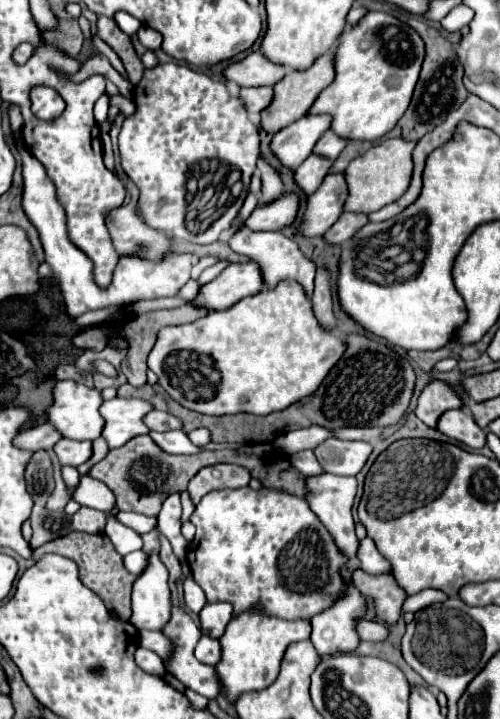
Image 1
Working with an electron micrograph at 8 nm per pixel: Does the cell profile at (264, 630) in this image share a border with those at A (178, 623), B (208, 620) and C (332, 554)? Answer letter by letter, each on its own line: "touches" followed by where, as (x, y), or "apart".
A: touches (217, 679)
B: touches (225, 627)
C: touches (271, 616)

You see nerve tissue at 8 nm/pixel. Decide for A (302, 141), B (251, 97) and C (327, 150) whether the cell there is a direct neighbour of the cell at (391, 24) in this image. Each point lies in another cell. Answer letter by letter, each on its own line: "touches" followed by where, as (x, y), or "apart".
A: touches (323, 114)
B: apart
C: touches (337, 136)

